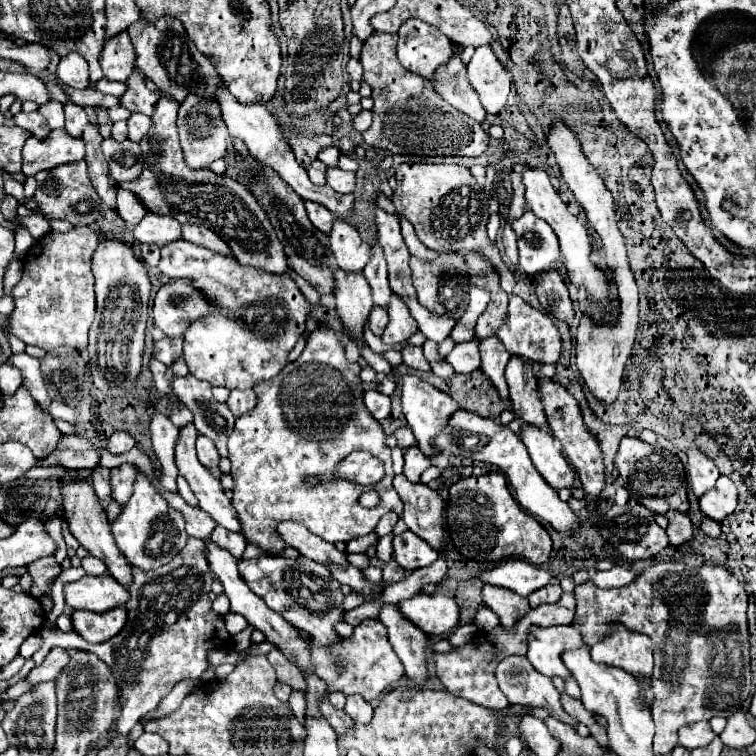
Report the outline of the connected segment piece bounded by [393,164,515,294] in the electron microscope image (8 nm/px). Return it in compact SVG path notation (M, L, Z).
M401 164L395 170L395 178L395 210L413 224L417 238L427 248L437 252L483 252L483 256L495 266L501 288L511 294L515 286L515 274L501 258L497 244L487 236L485 226L489 220L489 196L477 184L469 168L459 164Z

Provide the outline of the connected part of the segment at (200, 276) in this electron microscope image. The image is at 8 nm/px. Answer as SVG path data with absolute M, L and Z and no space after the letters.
M185 240L161 248L159 270L173 280L189 278L215 304L215 312L195 320L183 336L183 360L195 378L211 382L211 386L247 390L281 372L287 354L305 332L305 318L311 310L289 276L241 266L235 258L221 254L211 256L207 248Z

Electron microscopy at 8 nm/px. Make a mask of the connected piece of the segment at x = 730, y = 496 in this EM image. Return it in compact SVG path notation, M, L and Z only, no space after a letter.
M721 476L715 488L699 498L699 504L705 516L715 522L723 522L737 506L737 488L727 476Z

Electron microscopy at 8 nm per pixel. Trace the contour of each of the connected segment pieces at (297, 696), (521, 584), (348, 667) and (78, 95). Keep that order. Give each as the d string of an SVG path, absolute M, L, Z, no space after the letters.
M293 690L291 698L289 698L289 706L291 706L293 714L297 716L297 720L303 722L303 716L305 716L305 698L303 698L303 692Z
M509 558L509 562L497 562L493 568L477 572L477 578L485 584L495 584L521 596L529 596L531 592L551 584L553 576L521 558Z
M379 620L361 622L339 646L313 648L311 658L319 678L327 682L329 692L343 692L345 696L359 694L365 702L375 702L387 688L399 686L405 676L403 664L387 640L387 628Z
M55 80L57 86L69 96L69 100L77 106L103 106L103 108L111 108L111 106L119 106L119 98L115 96L105 96L101 92L95 92L91 88L85 88L85 90L67 90L59 80Z

